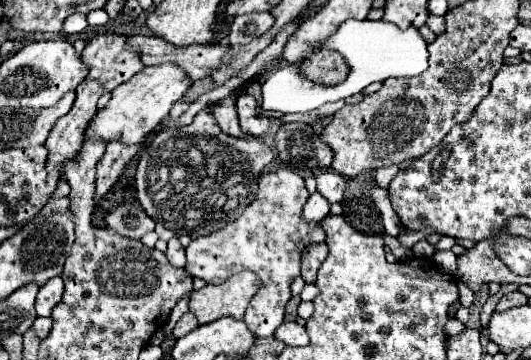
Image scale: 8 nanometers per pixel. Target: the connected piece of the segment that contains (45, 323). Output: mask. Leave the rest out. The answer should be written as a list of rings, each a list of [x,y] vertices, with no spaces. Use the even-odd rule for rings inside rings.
[[[36,317],[34,323],[32,323],[32,329],[34,329],[38,339],[46,339],[48,333],[50,333],[50,327],[52,327],[52,319],[50,317],[44,317],[44,319]]]

